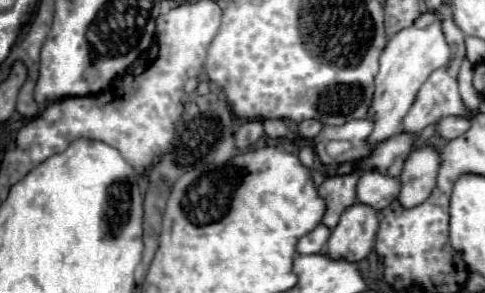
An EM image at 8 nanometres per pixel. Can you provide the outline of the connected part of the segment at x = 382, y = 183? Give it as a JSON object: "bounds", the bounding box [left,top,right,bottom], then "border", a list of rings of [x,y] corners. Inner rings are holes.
{"bounds":[357,170,399,212],"border":[[[367,170],[357,184],[357,202],[371,204],[375,212],[381,212],[399,194],[399,178],[389,178],[377,170]]]}

